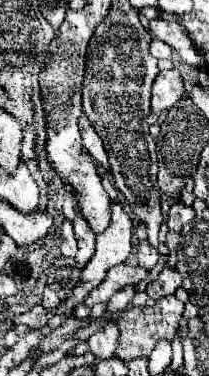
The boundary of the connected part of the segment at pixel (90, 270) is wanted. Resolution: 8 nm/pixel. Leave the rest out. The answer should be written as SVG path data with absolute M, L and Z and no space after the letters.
M111 204L111 212L113 212L111 224L109 224L109 228L107 228L105 232L97 234L97 250L95 250L93 258L87 262L87 266L83 268L79 284L75 284L75 288L71 290L71 294L69 294L63 302L59 302L59 306L57 306L57 312L63 314L63 316L69 316L69 314L73 316L77 304L83 304L85 296L87 296L97 284L103 282L107 270L109 270L111 266L117 266L117 264L121 264L121 262L125 262L127 256L129 256L129 252L131 252L131 230L133 230L131 218L125 214L125 210L123 210L121 204Z

